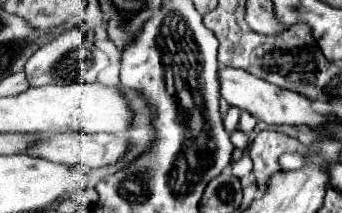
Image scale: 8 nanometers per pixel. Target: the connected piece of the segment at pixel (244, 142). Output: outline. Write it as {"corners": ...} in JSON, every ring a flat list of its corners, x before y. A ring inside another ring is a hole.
{"corners":[[239,127,231,131,231,141,233,141,233,145,235,145,235,147,239,147,243,153,247,153,247,151,249,151,249,135,247,135,247,133,243,133]]}

